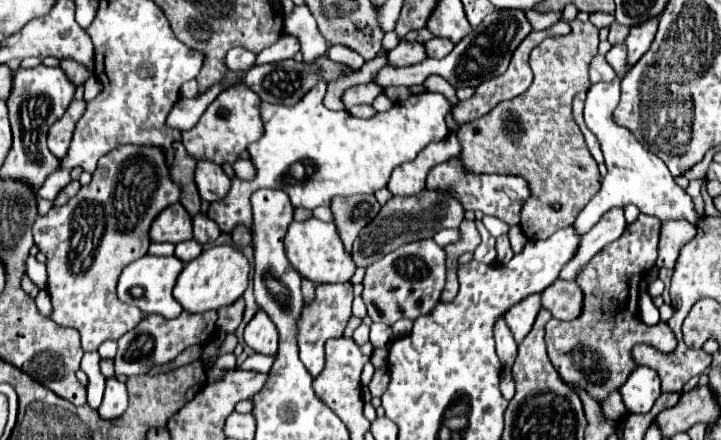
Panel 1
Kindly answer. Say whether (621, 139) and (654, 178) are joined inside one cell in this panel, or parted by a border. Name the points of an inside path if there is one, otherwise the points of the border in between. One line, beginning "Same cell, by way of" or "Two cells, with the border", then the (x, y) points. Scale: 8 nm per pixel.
Same cell, by way of (636, 158)

